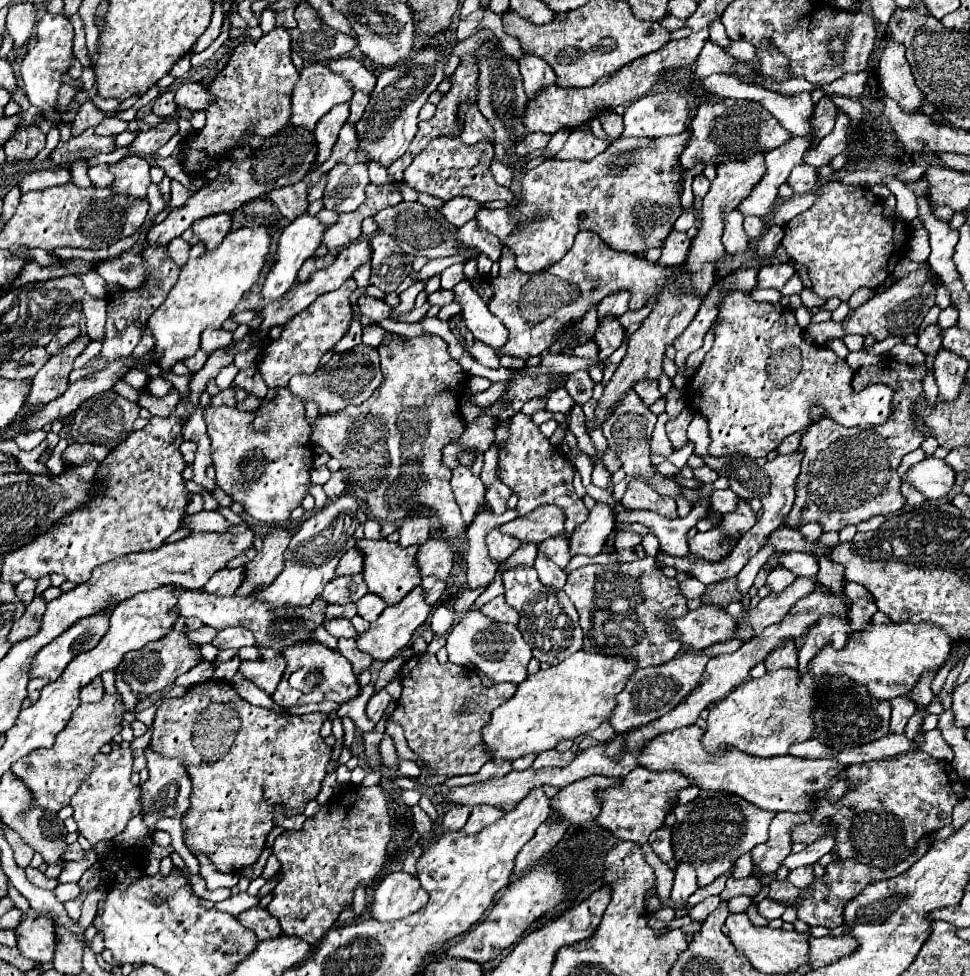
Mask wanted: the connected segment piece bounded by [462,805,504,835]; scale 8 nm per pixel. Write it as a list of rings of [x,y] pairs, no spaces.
[[[478,805],[476,809],[472,809],[470,819],[468,819],[468,823],[466,823],[466,827],[464,827],[462,831],[474,835],[474,833],[478,833],[480,829],[492,825],[492,823],[494,823],[496,819],[500,819],[502,815],[504,815],[504,811],[498,809],[498,807],[488,807],[488,805],[484,807],[484,805]]]

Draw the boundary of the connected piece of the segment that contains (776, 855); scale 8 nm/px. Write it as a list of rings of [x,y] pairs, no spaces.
[[[776,813],[770,825],[770,839],[764,845],[752,849],[752,861],[762,873],[774,873],[780,863],[790,855],[792,849],[792,829],[812,821],[808,813]]]

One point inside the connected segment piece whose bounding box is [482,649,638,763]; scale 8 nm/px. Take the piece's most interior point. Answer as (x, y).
(568, 700)

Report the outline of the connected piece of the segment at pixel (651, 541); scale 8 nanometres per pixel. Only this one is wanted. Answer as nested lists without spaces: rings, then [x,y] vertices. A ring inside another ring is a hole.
[[[652,533],[645,535],[641,544],[645,549],[646,556],[655,557],[660,549],[660,543],[657,537]]]

